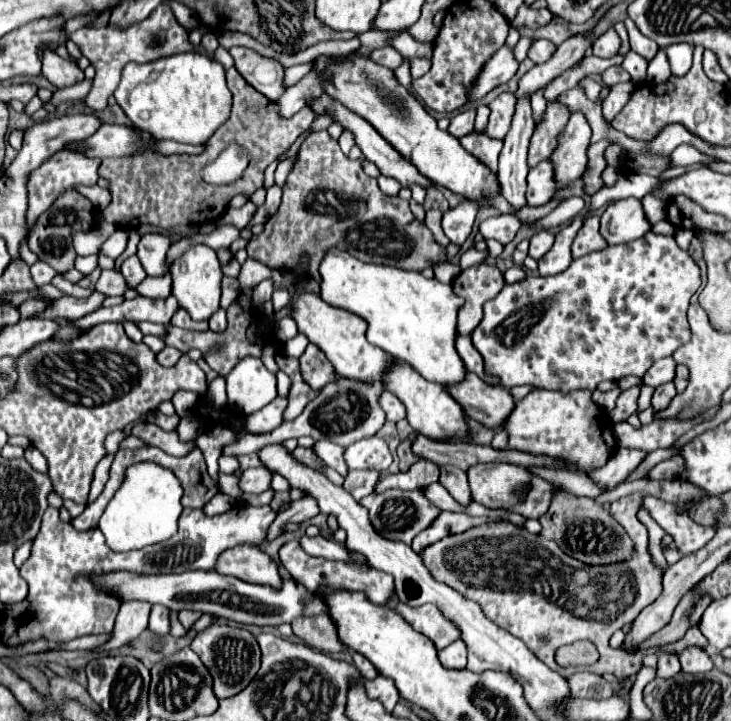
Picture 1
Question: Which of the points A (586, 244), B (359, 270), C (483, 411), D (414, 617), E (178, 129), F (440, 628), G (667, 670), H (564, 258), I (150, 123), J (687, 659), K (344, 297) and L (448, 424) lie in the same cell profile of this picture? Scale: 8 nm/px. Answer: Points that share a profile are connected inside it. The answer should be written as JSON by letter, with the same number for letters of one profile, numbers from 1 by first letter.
{"A":1,"B":2,"C":3,"D":4,"E":5,"F":4,"G":6,"H":7,"I":5,"J":8,"K":2,"L":9}

